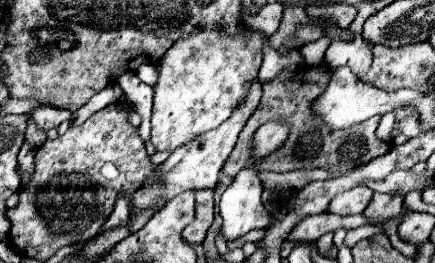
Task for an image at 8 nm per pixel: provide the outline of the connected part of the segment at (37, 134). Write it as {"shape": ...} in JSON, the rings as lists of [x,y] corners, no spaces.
{"shape":[[[29,116],[29,120],[27,120],[27,132],[25,132],[25,140],[27,140],[27,142],[31,142],[31,144],[35,144],[35,146],[39,146],[39,144],[43,144],[43,142],[47,140],[45,132],[37,128],[37,124],[35,124],[35,120],[33,120],[31,116]]]}

